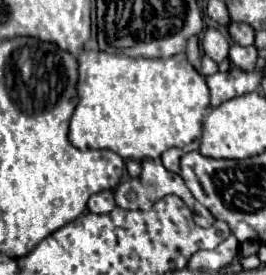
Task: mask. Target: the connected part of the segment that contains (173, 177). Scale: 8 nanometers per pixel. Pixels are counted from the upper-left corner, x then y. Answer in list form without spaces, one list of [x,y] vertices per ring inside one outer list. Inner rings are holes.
[[[145,159],[141,162],[142,171],[139,175],[139,189],[135,189],[133,181],[123,181],[117,185],[115,189],[115,203],[121,207],[121,209],[149,209],[157,199],[165,197],[165,195],[173,194],[180,197],[184,203],[191,209],[193,213],[193,220],[199,226],[210,226],[214,223],[215,218],[210,211],[203,207],[189,191],[182,177],[178,174],[169,173],[161,163],[157,161],[151,161],[151,159]]]

